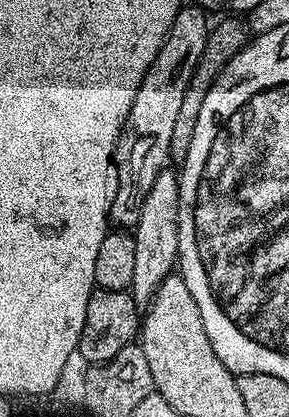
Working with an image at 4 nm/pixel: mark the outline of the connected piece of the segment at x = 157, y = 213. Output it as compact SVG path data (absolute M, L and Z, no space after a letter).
M164 169L157 173L157 181L153 181L145 205L141 205L141 217L137 217L133 234L137 258L129 290L136 303L147 305L157 293L161 281L176 270L179 261L179 176L174 170Z

